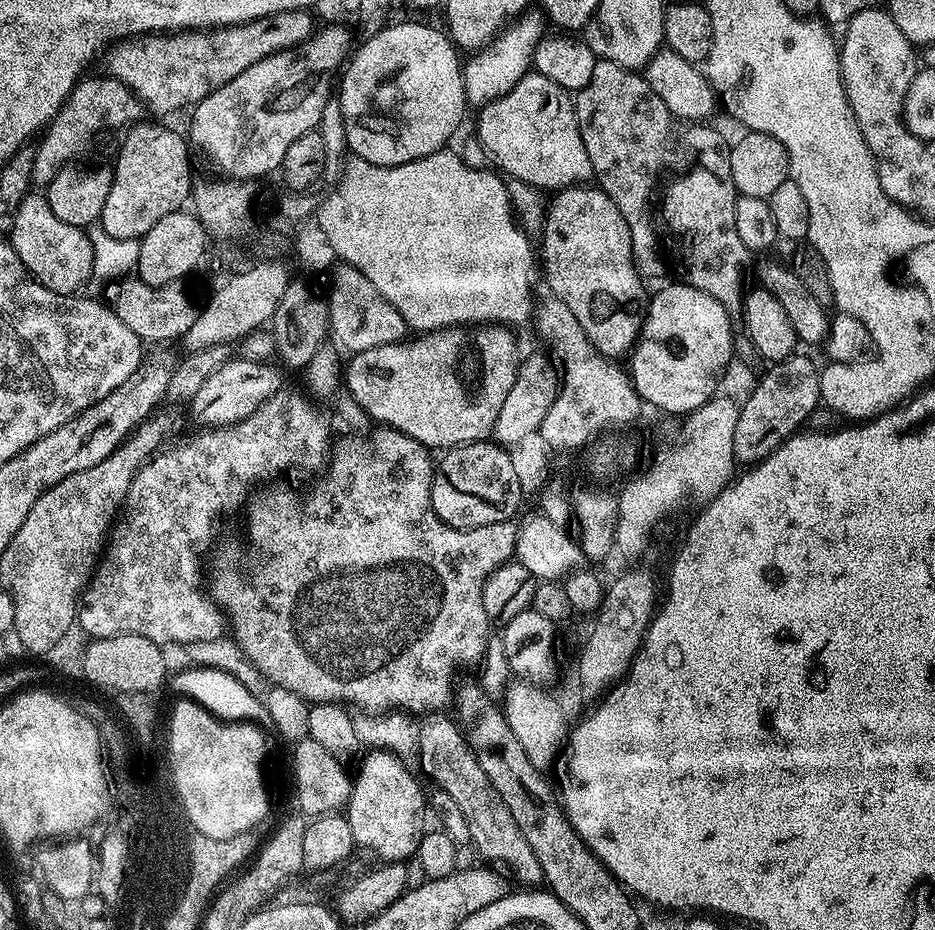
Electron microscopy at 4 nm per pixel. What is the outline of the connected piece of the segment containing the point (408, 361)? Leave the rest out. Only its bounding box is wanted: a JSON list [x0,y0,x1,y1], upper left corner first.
[342,322,522,450]

